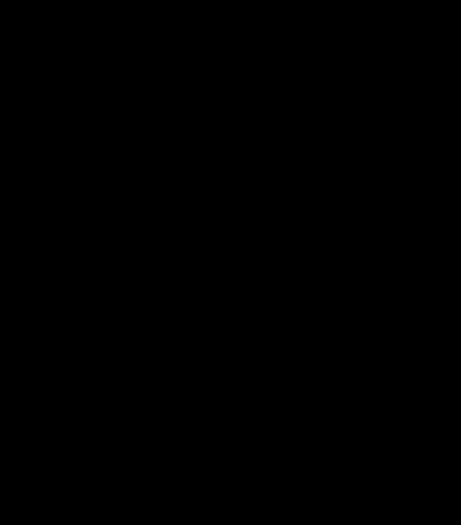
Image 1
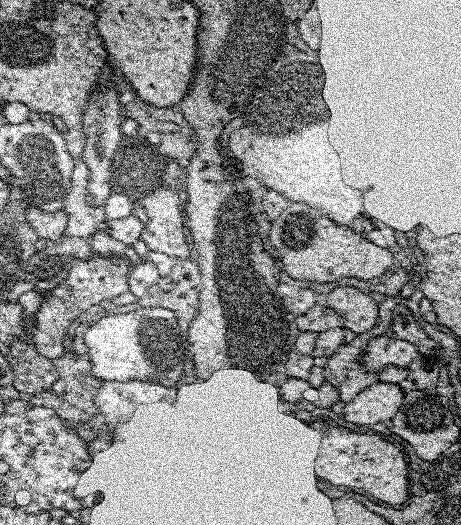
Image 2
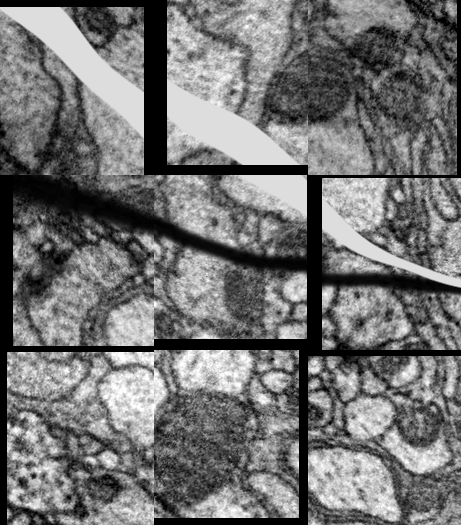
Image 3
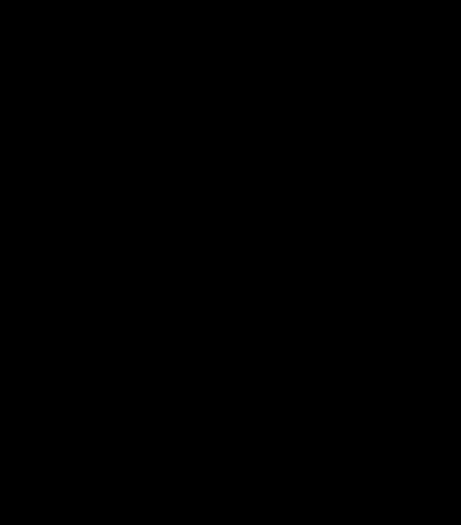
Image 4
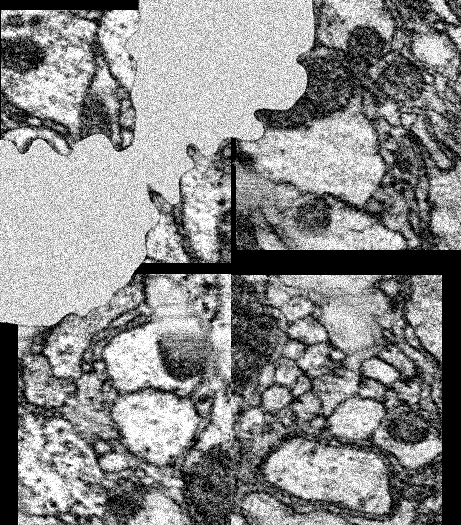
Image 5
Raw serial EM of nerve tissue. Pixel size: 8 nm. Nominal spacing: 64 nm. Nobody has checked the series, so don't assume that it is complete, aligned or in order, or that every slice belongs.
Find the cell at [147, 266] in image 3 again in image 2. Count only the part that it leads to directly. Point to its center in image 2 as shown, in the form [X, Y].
[142, 276]

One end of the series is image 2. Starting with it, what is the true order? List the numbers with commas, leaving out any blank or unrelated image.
2, 5, 3

